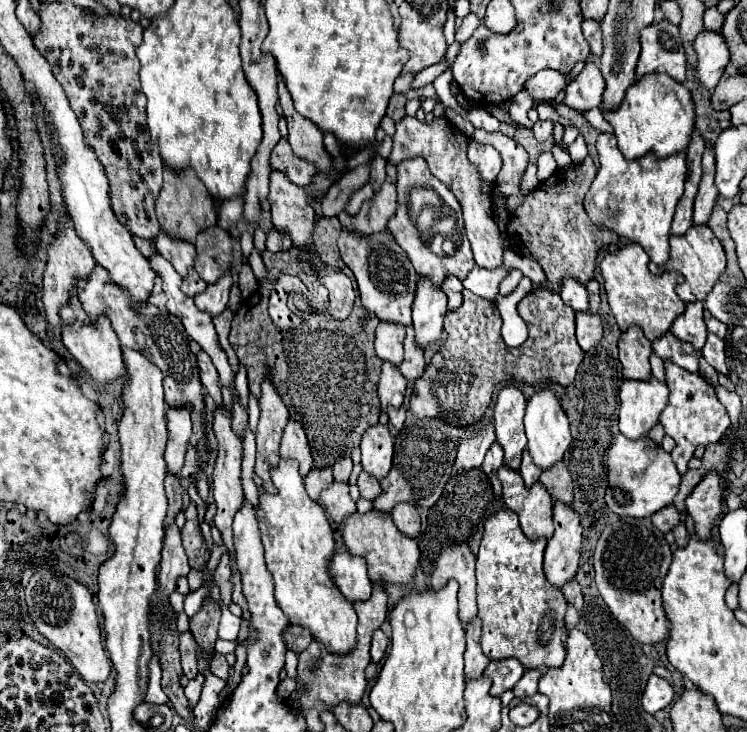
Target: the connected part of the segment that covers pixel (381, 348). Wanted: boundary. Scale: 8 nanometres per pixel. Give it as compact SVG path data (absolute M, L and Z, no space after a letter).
M381 322L377 326L377 336L375 336L377 356L399 368L403 362L403 340L405 340L405 328Z

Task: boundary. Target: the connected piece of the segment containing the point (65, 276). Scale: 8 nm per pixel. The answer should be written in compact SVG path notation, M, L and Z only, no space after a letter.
M69 218L59 222L59 236L55 238L55 242L49 246L47 252L47 268L45 268L45 280L43 280L43 306L45 306L45 316L47 316L47 324L61 328L63 320L59 316L59 310L65 308L71 300L71 290L77 288L79 280L87 280L91 276L91 272L95 270L95 260L91 256L91 252L85 248L83 240L79 240L73 224Z

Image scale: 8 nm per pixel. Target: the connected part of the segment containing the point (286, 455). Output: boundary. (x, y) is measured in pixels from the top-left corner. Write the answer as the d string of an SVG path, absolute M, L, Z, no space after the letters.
M289 420L285 432L283 432L283 440L281 440L281 458L283 460L295 460L299 462L299 472L305 478L311 468L313 468L313 460L311 460L311 452L309 452L309 444L307 444L307 436L303 432L303 428L295 422Z

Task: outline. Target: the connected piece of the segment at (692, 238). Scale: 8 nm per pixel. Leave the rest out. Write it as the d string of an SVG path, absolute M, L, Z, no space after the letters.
M693 226L689 228L689 232L685 232L683 236L669 236L669 244L671 244L671 258L665 266L657 266L657 264L649 264L649 270L653 274L661 274L663 270L679 270L685 276L685 282L677 288L677 294L683 302L705 302L707 294L713 290L713 286L717 284L719 276L723 274L725 266L727 266L727 258L723 252L721 242L715 238L715 234L711 232L711 228L703 226Z

